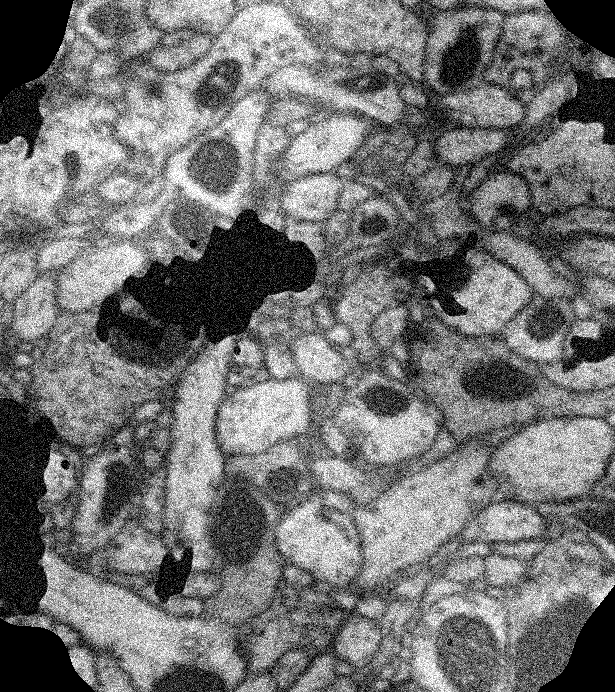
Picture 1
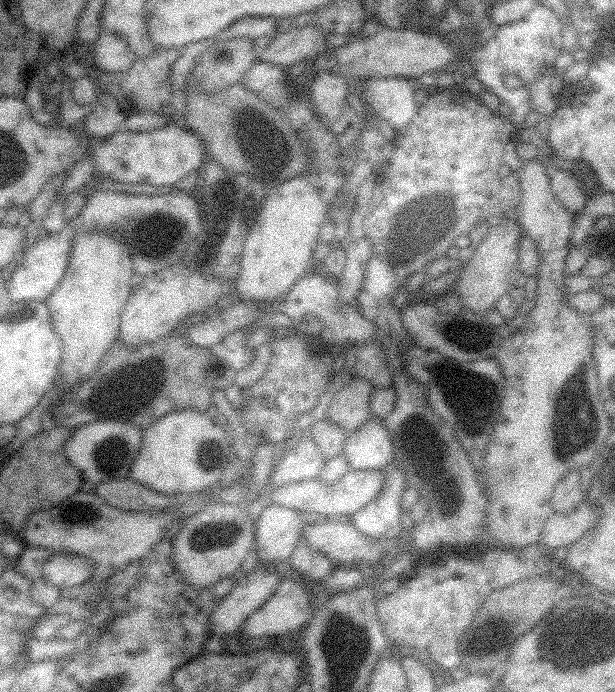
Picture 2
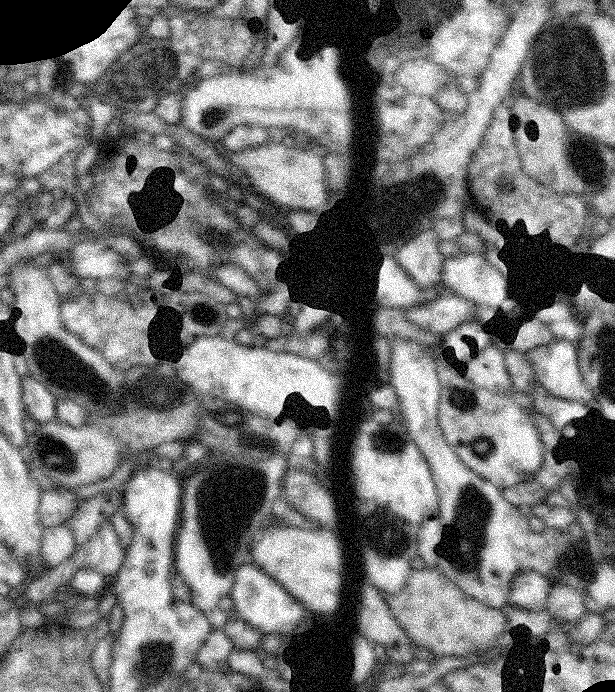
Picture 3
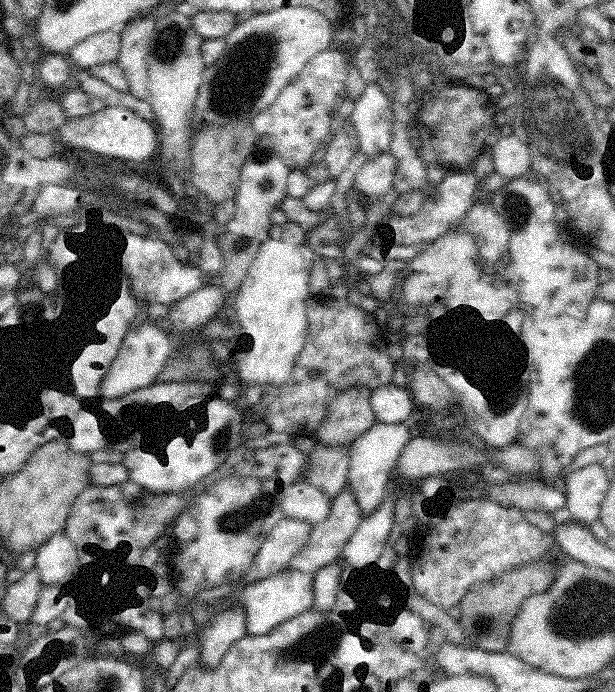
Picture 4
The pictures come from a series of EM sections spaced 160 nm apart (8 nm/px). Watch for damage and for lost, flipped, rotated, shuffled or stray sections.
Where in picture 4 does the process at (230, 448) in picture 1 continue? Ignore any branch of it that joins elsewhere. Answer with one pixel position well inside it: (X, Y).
(271, 303)

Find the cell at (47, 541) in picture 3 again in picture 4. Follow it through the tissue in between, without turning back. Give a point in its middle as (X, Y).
(103, 47)

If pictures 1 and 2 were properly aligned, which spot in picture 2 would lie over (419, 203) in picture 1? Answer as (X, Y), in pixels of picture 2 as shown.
(285, 487)

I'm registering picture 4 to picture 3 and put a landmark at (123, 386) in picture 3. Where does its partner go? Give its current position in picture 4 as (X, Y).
(245, 101)

